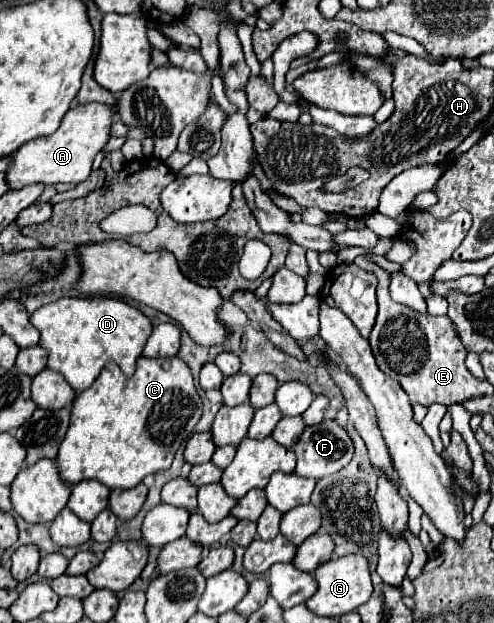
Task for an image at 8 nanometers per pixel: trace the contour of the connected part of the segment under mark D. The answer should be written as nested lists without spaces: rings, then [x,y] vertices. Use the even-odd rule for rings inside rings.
[[[60,298],[38,308],[30,324],[40,330],[40,346],[48,350],[48,368],[60,372],[76,392],[90,388],[106,362],[116,362],[126,376],[132,376],[136,358],[152,332],[150,320],[140,310],[114,298]]]

